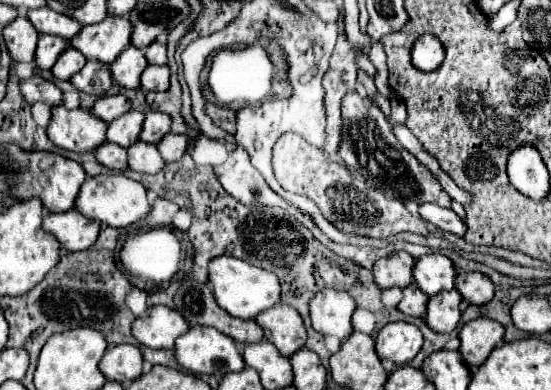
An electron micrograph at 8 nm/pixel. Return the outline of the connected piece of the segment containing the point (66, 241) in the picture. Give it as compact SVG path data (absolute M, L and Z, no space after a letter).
M74 208L60 214L46 214L42 228L56 236L56 240L70 252L90 248L100 232L100 222L84 220Z

